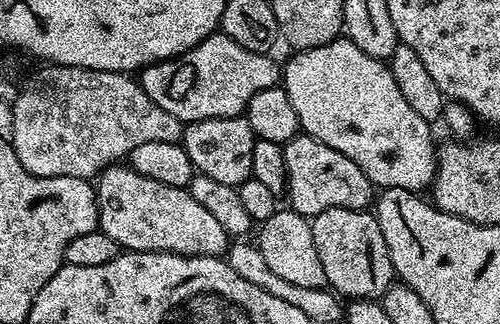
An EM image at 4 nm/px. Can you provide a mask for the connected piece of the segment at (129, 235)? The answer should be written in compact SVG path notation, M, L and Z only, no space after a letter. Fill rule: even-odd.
M112 165L98 176L98 230L105 232L120 248L129 251L168 251L174 255L222 256L229 236L220 222L195 201L187 189L161 185L141 177L130 165Z

